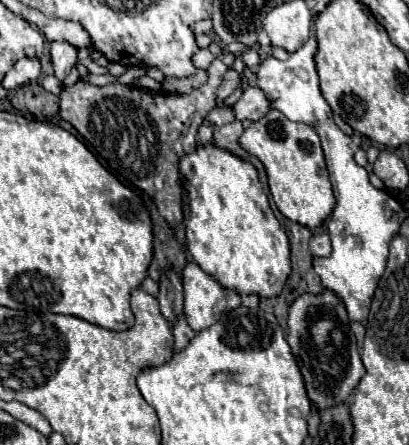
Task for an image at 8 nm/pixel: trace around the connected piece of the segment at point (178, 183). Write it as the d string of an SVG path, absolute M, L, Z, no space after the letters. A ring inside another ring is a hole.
M214 59L208 67L208 81L188 95L152 95L136 85L96 87L88 81L78 81L76 85L62 89L60 111L56 117L68 121L110 165L110 169L148 193L154 199L160 215L174 229L184 217L184 181L178 163L184 155L196 151L198 127L202 125L206 113L216 107L216 91L226 71L228 67L220 59ZM150 131L156 135L146 135Z

